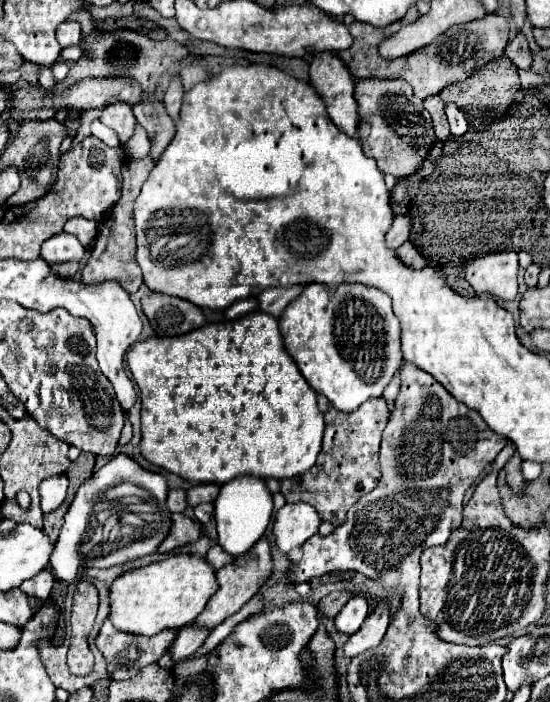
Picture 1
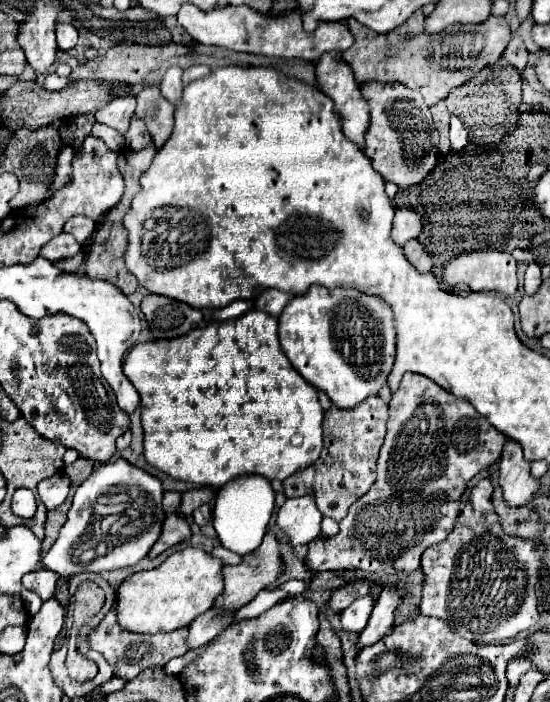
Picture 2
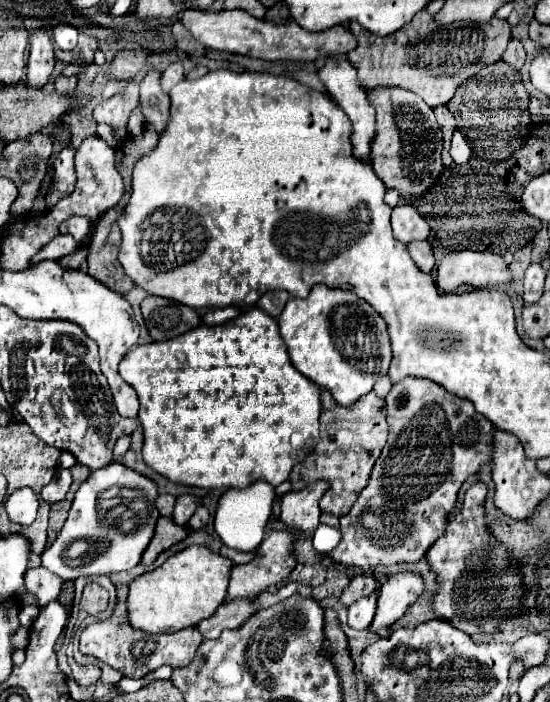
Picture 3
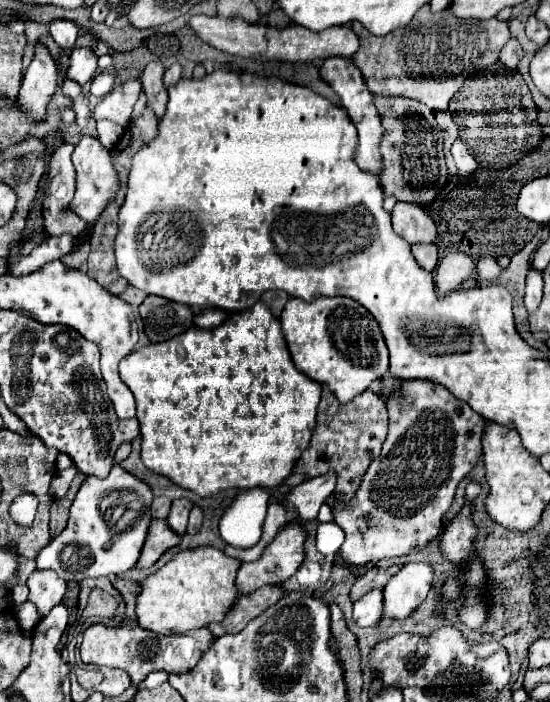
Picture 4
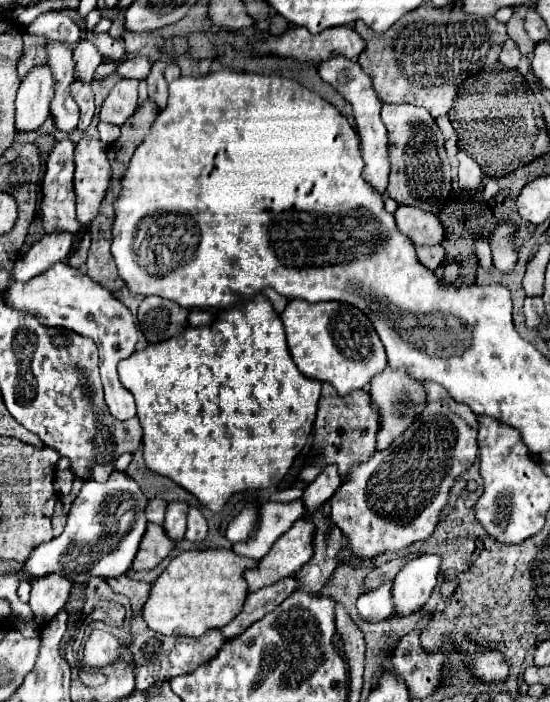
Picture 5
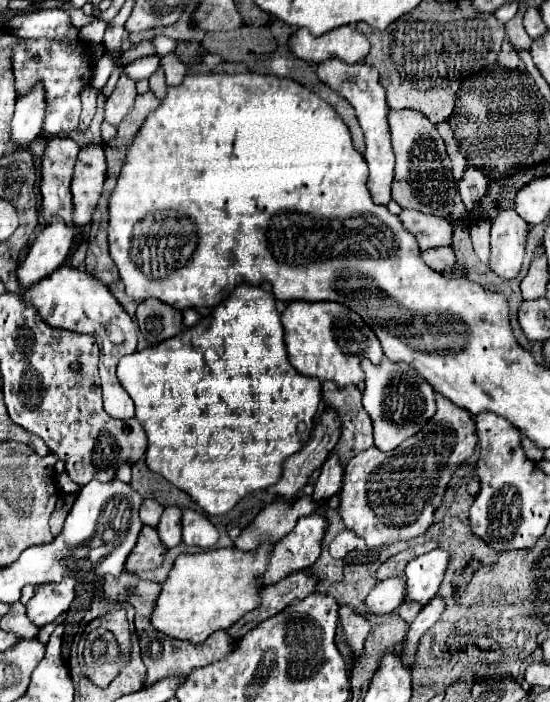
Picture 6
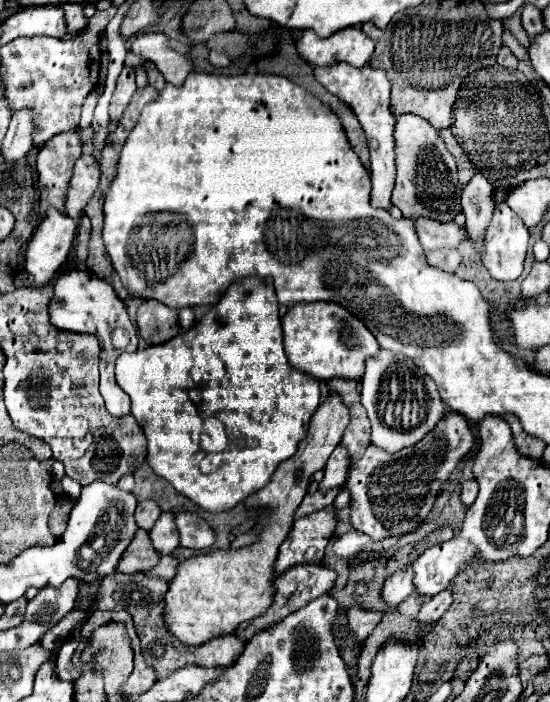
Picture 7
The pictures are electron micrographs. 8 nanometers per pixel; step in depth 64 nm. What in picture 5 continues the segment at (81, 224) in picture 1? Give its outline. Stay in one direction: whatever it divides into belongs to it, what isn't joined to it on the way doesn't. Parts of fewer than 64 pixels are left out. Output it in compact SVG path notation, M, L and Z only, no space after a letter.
M58 140L54 148L48 154L46 160L46 172L42 180L42 222L46 232L54 230L66 230L66 232L78 232L80 224L76 220L75 192L72 188L72 176L74 176L74 150L76 144L72 140Z

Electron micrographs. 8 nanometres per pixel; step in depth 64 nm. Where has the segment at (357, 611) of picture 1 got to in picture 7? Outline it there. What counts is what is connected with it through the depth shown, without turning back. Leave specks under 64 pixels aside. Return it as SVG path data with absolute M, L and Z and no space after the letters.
M410 566L404 568L404 570L394 572L392 576L388 576L388 580L384 584L384 590L382 590L384 600L390 606L398 606L400 602L404 602L414 592L412 578L414 578L414 570Z

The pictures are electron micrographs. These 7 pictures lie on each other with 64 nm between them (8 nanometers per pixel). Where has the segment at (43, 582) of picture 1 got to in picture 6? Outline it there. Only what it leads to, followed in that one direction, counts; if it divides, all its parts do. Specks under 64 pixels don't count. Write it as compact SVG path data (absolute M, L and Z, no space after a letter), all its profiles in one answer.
M68 576L62 584L42 584L42 588L36 588L34 598L26 604L30 622L42 628L64 614L74 600L74 586L76 580Z

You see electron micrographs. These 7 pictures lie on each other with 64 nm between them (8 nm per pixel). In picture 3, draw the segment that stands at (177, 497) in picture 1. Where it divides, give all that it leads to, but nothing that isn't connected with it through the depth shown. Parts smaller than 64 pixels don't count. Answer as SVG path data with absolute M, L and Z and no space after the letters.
M162 494L162 496L158 496L158 498L156 498L156 508L158 508L160 516L172 516L174 502L176 502L176 498L170 496L170 494Z

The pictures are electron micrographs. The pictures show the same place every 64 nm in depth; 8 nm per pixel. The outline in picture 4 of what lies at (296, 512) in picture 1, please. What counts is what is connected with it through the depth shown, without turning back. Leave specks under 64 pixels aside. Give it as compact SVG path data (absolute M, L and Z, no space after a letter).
M326 472L324 476L302 482L286 496L286 506L298 510L298 520L314 520L318 516L320 506L328 500L328 496L336 490L336 474Z

